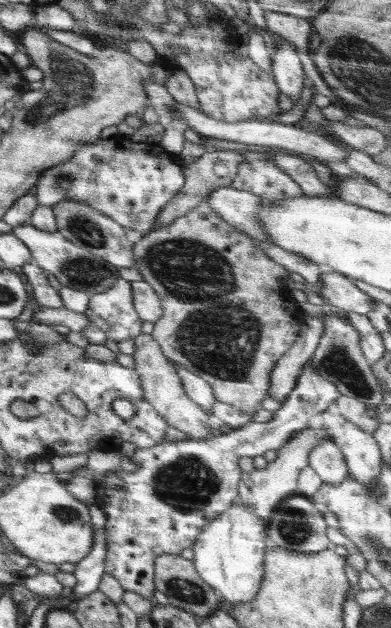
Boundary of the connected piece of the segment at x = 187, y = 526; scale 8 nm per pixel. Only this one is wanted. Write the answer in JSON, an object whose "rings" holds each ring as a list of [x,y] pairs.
{"rings":[[[307,364],[301,370],[293,391],[268,422],[251,421],[247,425],[231,429],[228,433],[202,440],[187,438],[180,441],[165,441],[147,449],[136,449],[135,453],[128,457],[139,464],[135,473],[107,472],[98,483],[97,499],[94,504],[105,511],[108,517],[104,527],[108,544],[104,572],[115,577],[124,590],[140,593],[144,598],[153,597],[156,590],[155,558],[163,554],[181,554],[183,549],[191,547],[202,529],[238,499],[236,479],[239,458],[254,458],[271,449],[277,451],[297,432],[307,428],[313,415],[317,416],[325,410],[333,409],[339,396],[340,391],[331,382],[317,375],[317,372]]]}

